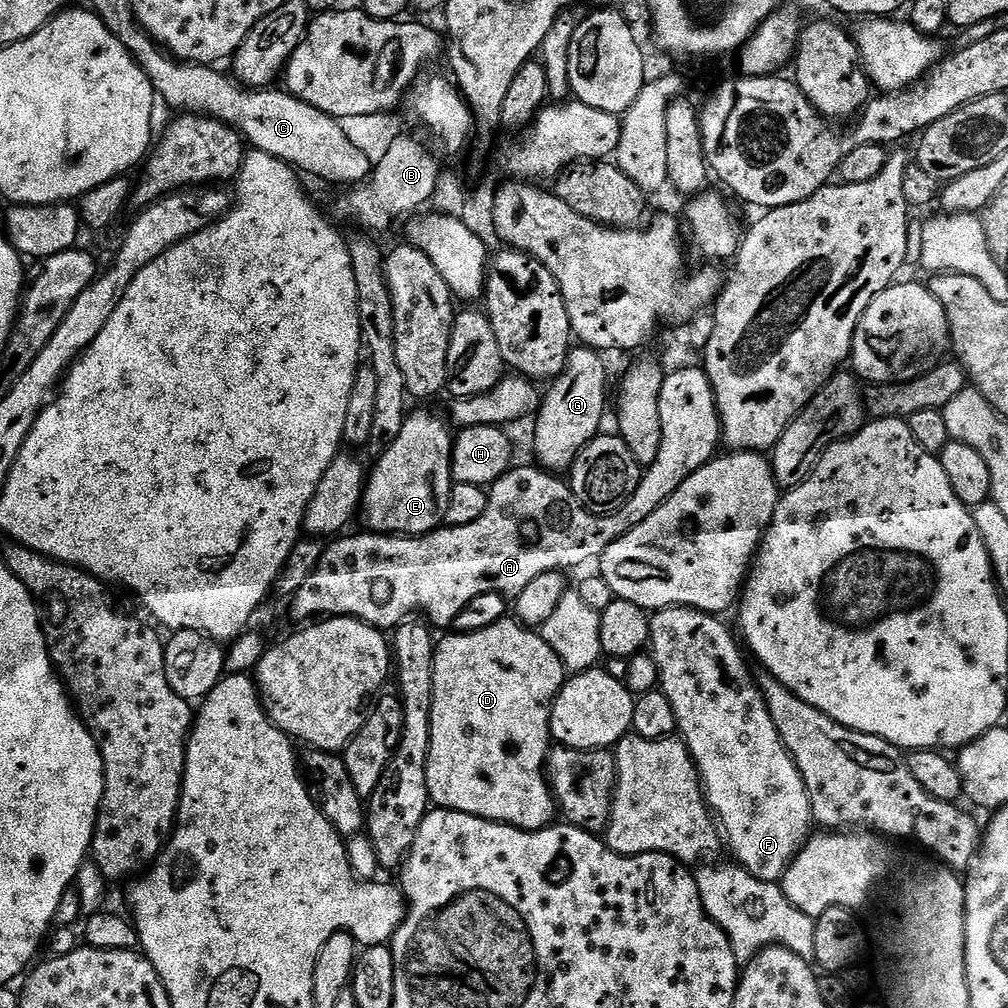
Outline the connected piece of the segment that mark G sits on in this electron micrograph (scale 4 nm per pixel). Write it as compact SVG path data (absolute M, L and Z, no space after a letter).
M573 347L568 356L568 365L560 371L560 375L555 380L547 385L548 393L546 391L543 393L542 403L534 416L536 432L533 438L539 467L556 474L563 473L563 468L564 471L571 469L576 455L590 441L595 440L601 431L600 423L604 420L604 407L608 404L608 368L604 365L604 360L605 357L595 348Z

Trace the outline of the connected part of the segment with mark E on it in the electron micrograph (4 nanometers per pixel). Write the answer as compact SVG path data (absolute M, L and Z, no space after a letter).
M418 410L404 419L402 433L379 460L365 483L361 504L371 531L381 535L424 535L435 531L447 517L449 494L452 492L453 433L436 416Z

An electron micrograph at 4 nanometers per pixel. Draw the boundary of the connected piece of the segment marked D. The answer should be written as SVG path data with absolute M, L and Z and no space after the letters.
M515 619L512 620L500 620L497 624L490 625L489 628L480 628L477 632L464 632L461 636L448 636L444 641L441 639L439 643L437 643L436 657L434 658L434 706L432 707L432 725L430 726L430 750L428 751L428 761L426 762L426 786L428 787L428 799L437 808L449 808L455 812L465 812L466 814L480 816L483 820L497 820L500 824L513 824L514 827L521 828L527 832L537 832L540 828L549 827L558 816L556 800L552 796L551 786L548 785L546 765L548 763L548 753L554 744L552 738L552 704L556 700L556 696L560 693L560 688L565 682L566 673L562 662L558 658L558 654L554 654L554 650L550 650L550 646L544 641L543 635L541 635L539 631L529 628L517 622Z

